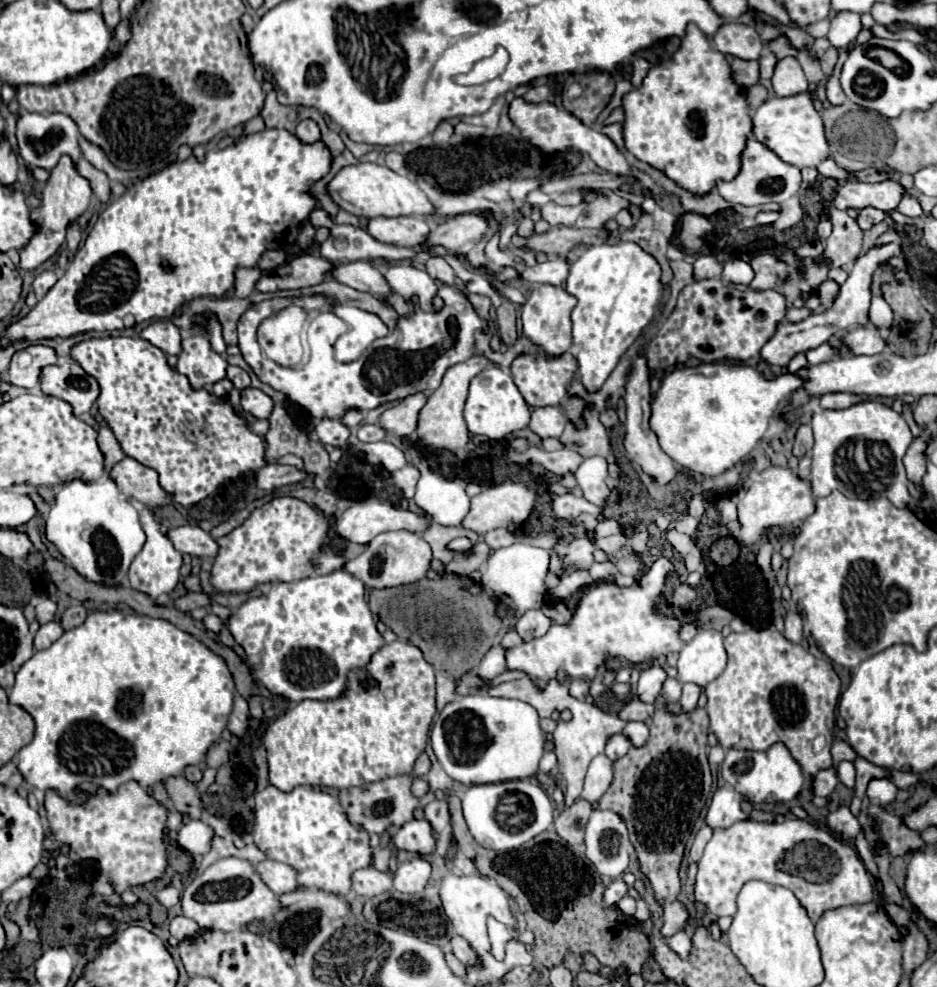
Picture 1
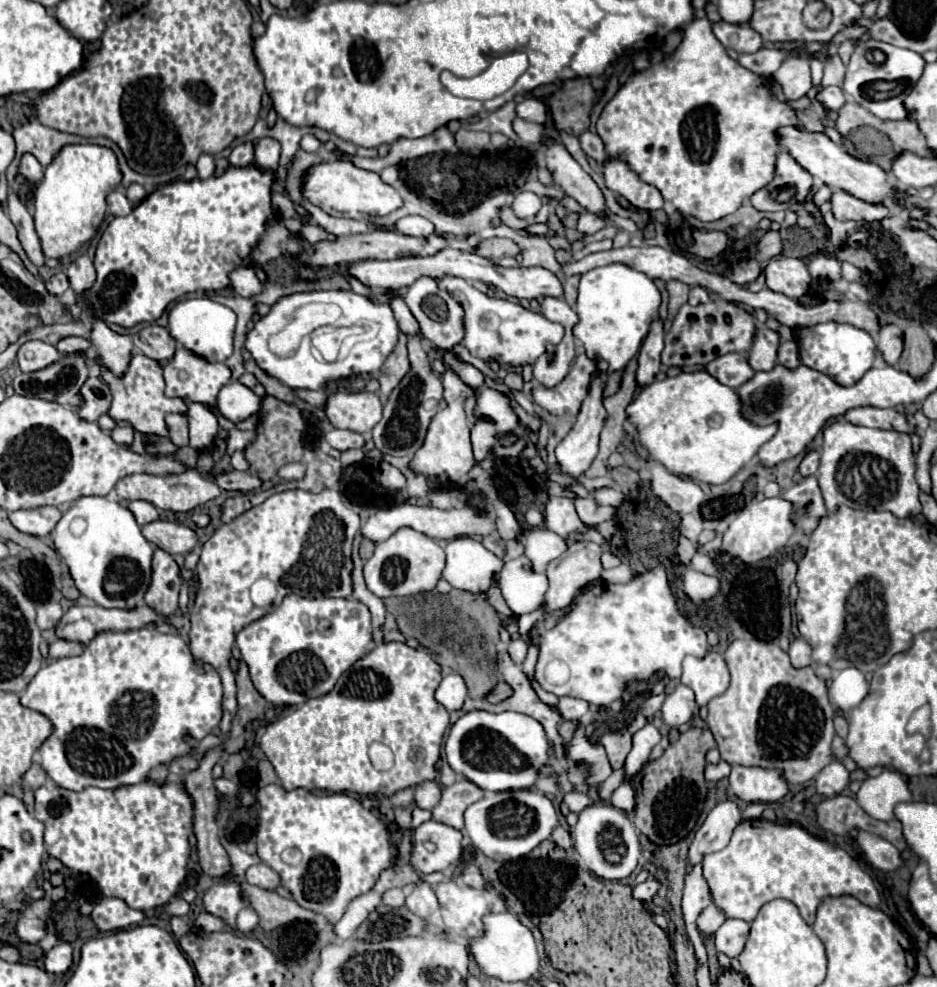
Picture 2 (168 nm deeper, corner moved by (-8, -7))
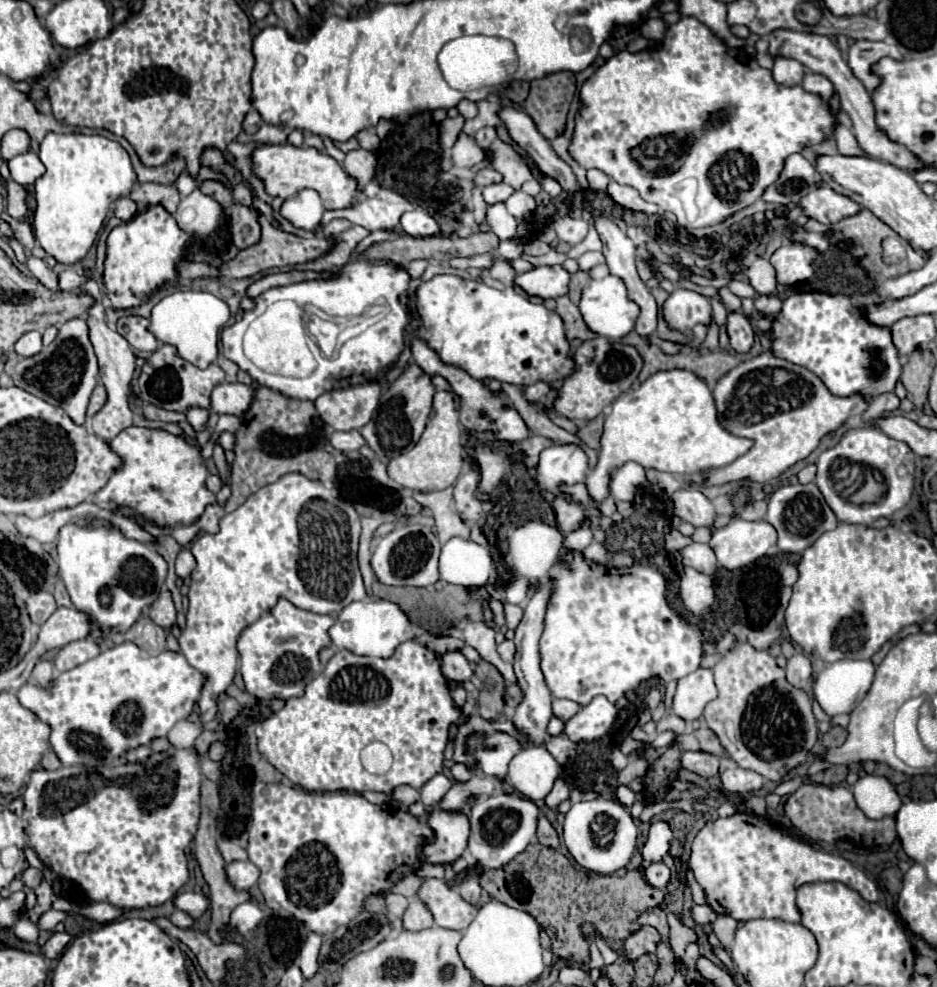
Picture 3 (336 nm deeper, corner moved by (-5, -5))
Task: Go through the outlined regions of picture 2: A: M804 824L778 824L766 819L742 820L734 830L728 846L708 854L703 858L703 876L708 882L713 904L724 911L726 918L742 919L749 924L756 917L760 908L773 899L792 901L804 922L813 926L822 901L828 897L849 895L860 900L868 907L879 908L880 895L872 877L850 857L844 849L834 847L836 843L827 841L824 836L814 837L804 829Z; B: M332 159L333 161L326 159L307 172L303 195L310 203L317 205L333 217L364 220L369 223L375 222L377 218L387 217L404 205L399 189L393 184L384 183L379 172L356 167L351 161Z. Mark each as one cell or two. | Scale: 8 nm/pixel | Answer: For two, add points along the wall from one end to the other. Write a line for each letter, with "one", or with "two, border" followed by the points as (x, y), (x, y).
A: one
B: one

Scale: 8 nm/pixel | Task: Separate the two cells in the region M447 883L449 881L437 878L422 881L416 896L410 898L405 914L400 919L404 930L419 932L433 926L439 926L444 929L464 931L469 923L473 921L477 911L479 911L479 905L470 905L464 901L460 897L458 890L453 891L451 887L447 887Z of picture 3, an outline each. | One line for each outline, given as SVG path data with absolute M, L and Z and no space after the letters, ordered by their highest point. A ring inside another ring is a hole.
M425 879L417 891L416 897L425 903L433 914L434 926L464 931L479 911L479 905L470 905L464 901L458 890L447 887L449 881Z
M411 897L405 914L400 919L404 930L419 932L434 926L433 914L418 897Z

